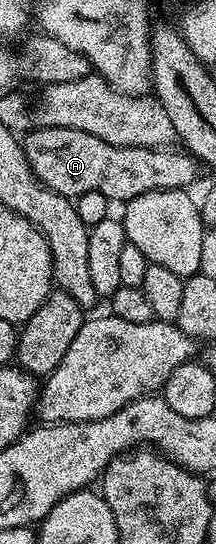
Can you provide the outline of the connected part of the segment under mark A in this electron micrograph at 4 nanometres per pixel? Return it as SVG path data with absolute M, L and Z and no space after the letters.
M63 126L34 128L27 138L21 139L21 144L34 175L52 192L60 192L60 196L71 200L78 200L81 194L103 194L125 204L144 192L186 190L200 171L194 155L182 148L113 146L88 136L88 132Z

